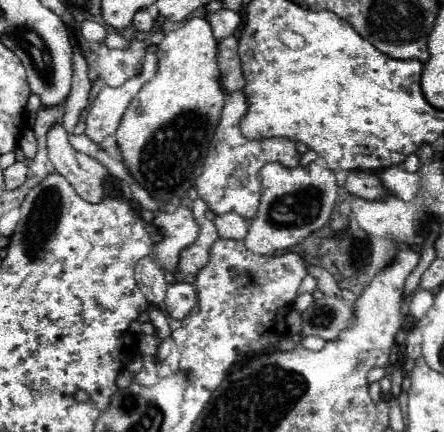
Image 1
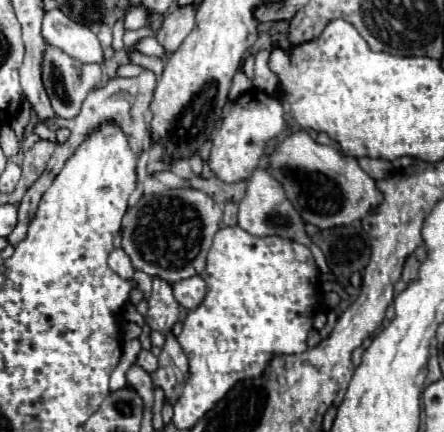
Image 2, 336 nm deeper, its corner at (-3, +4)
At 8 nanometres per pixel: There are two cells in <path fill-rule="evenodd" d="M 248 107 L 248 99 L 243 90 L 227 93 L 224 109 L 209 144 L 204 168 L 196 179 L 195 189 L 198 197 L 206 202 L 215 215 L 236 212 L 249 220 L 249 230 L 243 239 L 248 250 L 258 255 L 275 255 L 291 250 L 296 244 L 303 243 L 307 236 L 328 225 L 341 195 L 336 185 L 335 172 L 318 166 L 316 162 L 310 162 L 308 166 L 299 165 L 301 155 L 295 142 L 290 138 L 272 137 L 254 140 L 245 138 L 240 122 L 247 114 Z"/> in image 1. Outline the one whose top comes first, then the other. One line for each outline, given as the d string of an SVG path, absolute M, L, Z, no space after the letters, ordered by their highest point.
M243 90L227 93L224 109L209 144L204 168L196 179L195 189L198 197L206 202L215 215L236 212L251 221L259 209L260 168L270 162L280 162L283 166L294 168L299 165L301 155L297 151L295 142L290 138L272 137L254 140L245 138L240 122L247 114L248 107L248 99Z
M280 162L262 166L259 172L259 209L249 221L249 230L243 239L246 248L258 255L275 255L291 250L296 244L303 243L307 236L328 225L333 209L341 198L334 173L318 166L316 162L294 168L283 166Z

